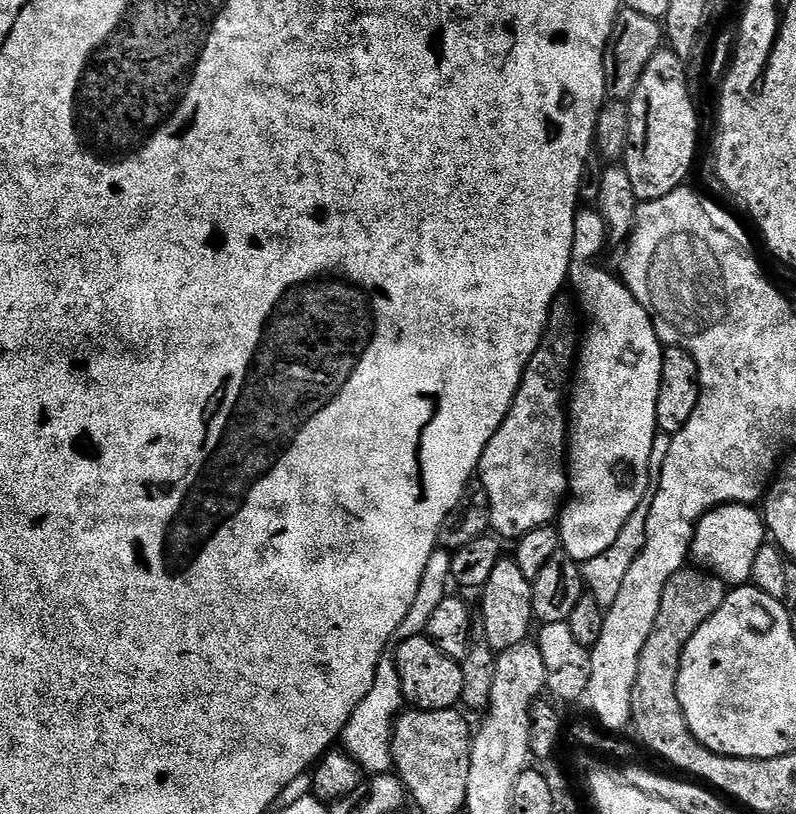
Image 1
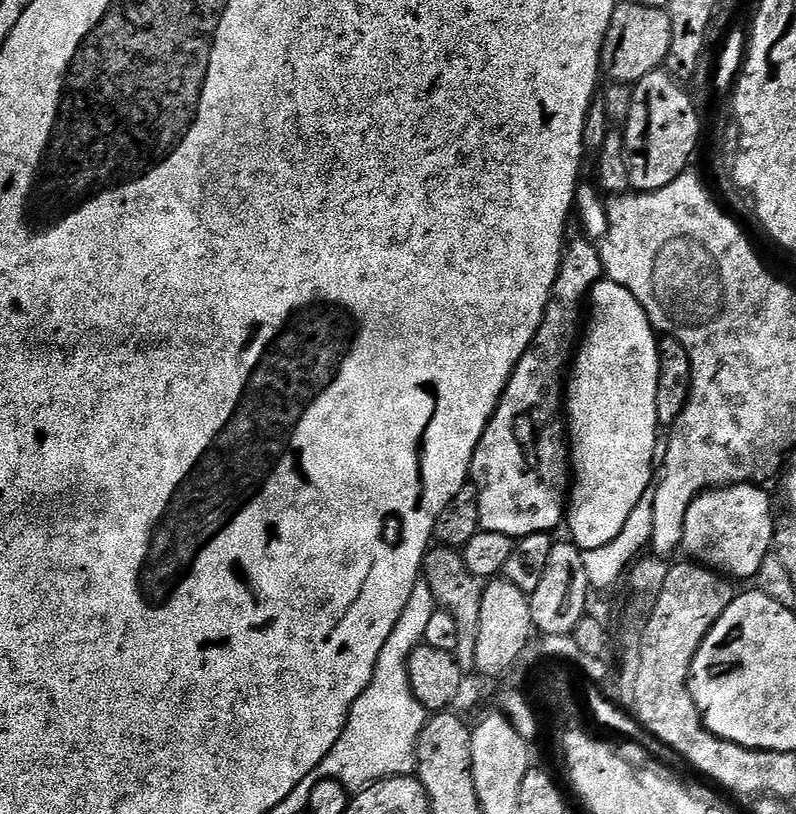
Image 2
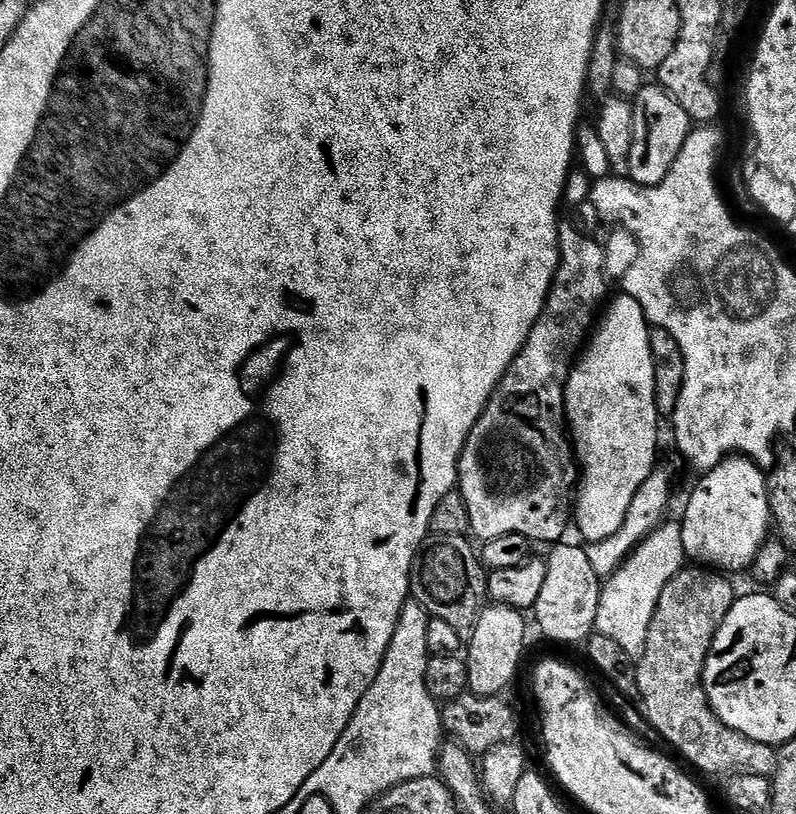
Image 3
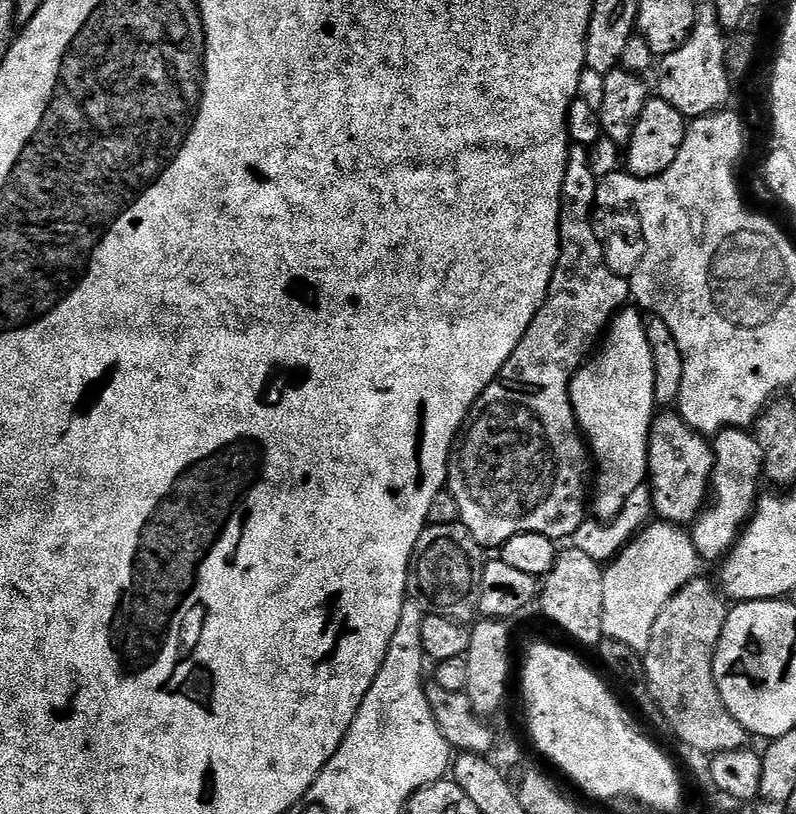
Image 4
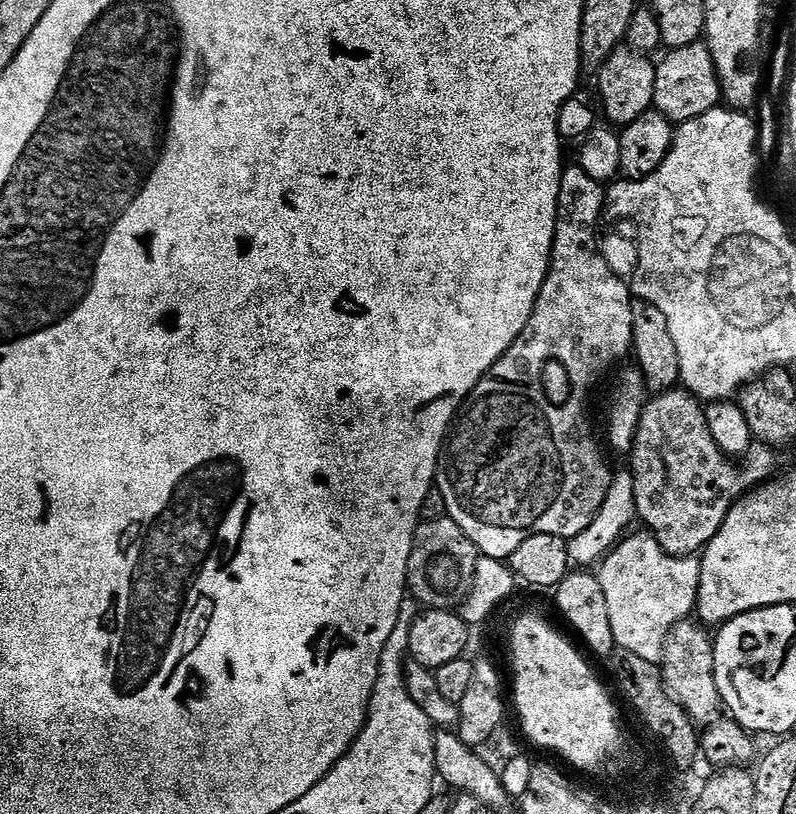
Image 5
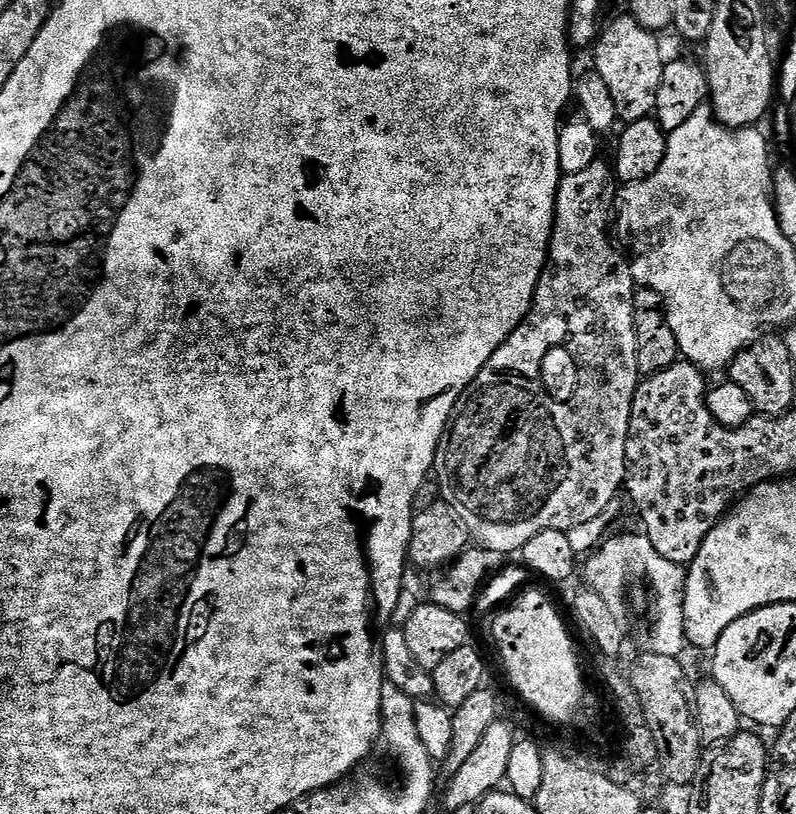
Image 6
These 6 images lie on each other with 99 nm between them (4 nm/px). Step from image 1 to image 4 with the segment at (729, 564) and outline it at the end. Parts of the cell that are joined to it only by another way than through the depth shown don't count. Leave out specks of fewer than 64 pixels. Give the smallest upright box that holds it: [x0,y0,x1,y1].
[690,428,764,562]

